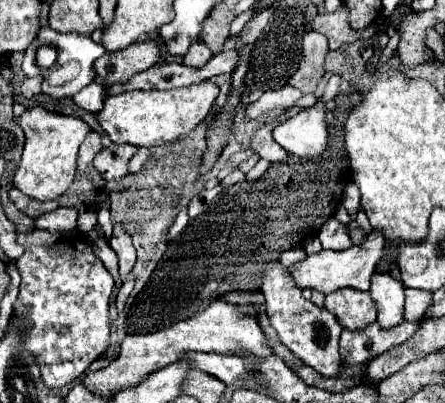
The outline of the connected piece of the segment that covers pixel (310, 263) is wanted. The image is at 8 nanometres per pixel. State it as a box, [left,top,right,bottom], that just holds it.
[286,229,388,295]

